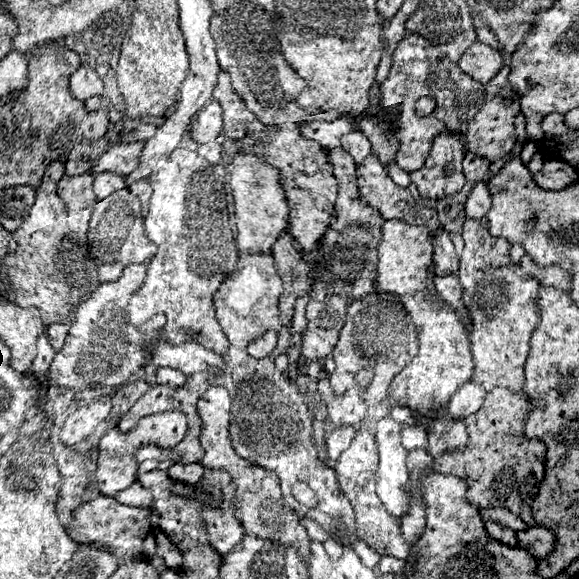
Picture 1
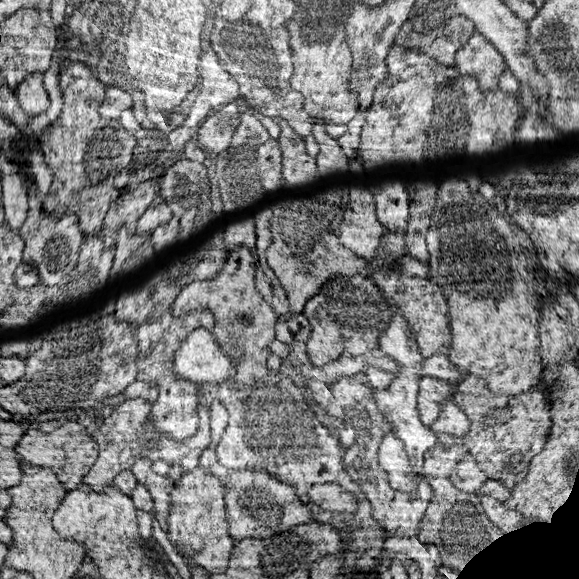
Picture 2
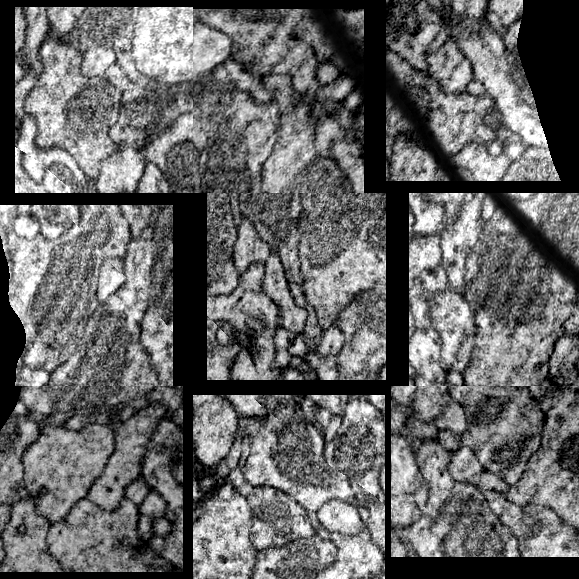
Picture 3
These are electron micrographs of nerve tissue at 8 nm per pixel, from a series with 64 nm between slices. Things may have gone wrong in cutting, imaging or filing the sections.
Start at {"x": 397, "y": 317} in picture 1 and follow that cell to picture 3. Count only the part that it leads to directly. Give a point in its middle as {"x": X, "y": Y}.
{"x": 369, "y": 327}

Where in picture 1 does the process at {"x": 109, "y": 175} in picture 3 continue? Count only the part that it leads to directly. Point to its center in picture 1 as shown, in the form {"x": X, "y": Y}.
{"x": 122, "y": 158}

